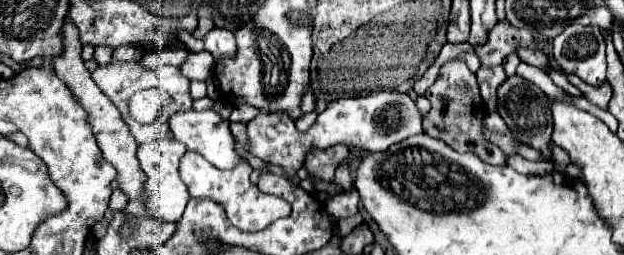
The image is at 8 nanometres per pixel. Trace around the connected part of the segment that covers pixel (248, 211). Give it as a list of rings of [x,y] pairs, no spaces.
[[[186,152],[180,160],[180,178],[188,186],[188,192],[192,198],[212,198],[220,202],[226,208],[226,214],[230,222],[244,230],[244,232],[258,232],[270,226],[274,220],[287,217],[291,214],[291,206],[284,199],[273,195],[264,194],[250,182],[250,164],[244,160],[244,164],[236,166],[232,172],[224,172],[208,164],[204,158],[196,156],[196,152]]]

